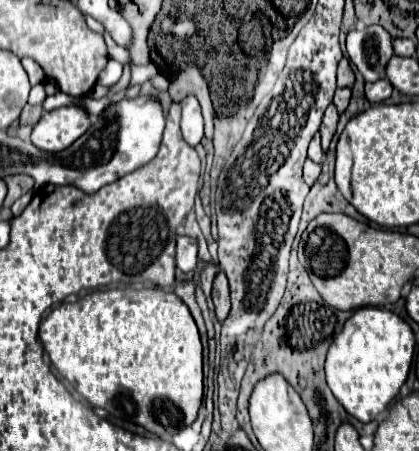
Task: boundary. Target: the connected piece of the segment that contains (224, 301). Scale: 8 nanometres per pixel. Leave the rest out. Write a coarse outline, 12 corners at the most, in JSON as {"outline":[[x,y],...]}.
{"outline":[[226,274],[214,280],[212,300],[220,322],[230,312],[230,292]]}

